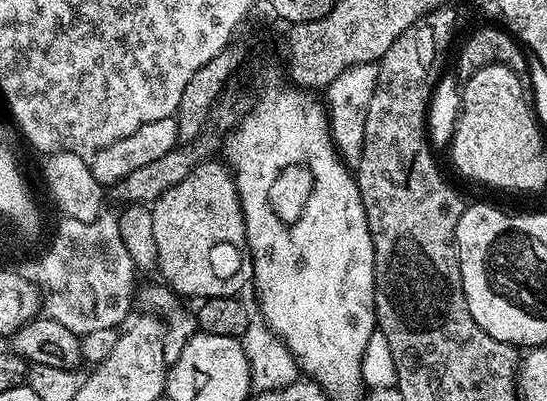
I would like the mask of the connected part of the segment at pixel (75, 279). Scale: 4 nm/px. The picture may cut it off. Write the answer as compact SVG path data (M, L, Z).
M105 212L93 222L80 222L66 217L62 217L60 221L48 250L39 258L28 259L21 264L23 266L20 265L21 276L43 291L44 313L77 336L83 337L92 331L118 329L128 316L131 304L133 308L135 302L133 280L137 269L120 237L117 216Z

